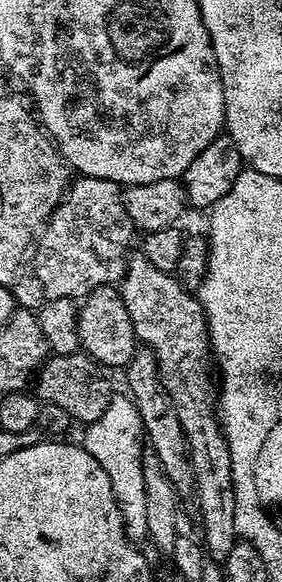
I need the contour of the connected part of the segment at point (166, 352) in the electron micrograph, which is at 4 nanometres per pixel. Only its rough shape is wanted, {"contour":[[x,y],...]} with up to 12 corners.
{"contour":[[129,254],[118,290],[188,442],[203,550],[238,536],[199,298]]}

